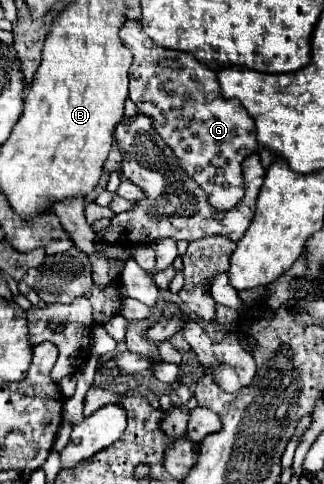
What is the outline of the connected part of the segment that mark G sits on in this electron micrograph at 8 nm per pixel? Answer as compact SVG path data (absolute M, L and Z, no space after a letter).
M126 21L120 29L122 45L132 53L130 91L136 111L152 119L152 127L178 157L180 167L206 193L208 203L224 213L244 199L242 161L258 151L252 115L238 99L224 99L214 69L198 63L194 55L158 47L148 39L138 21Z

